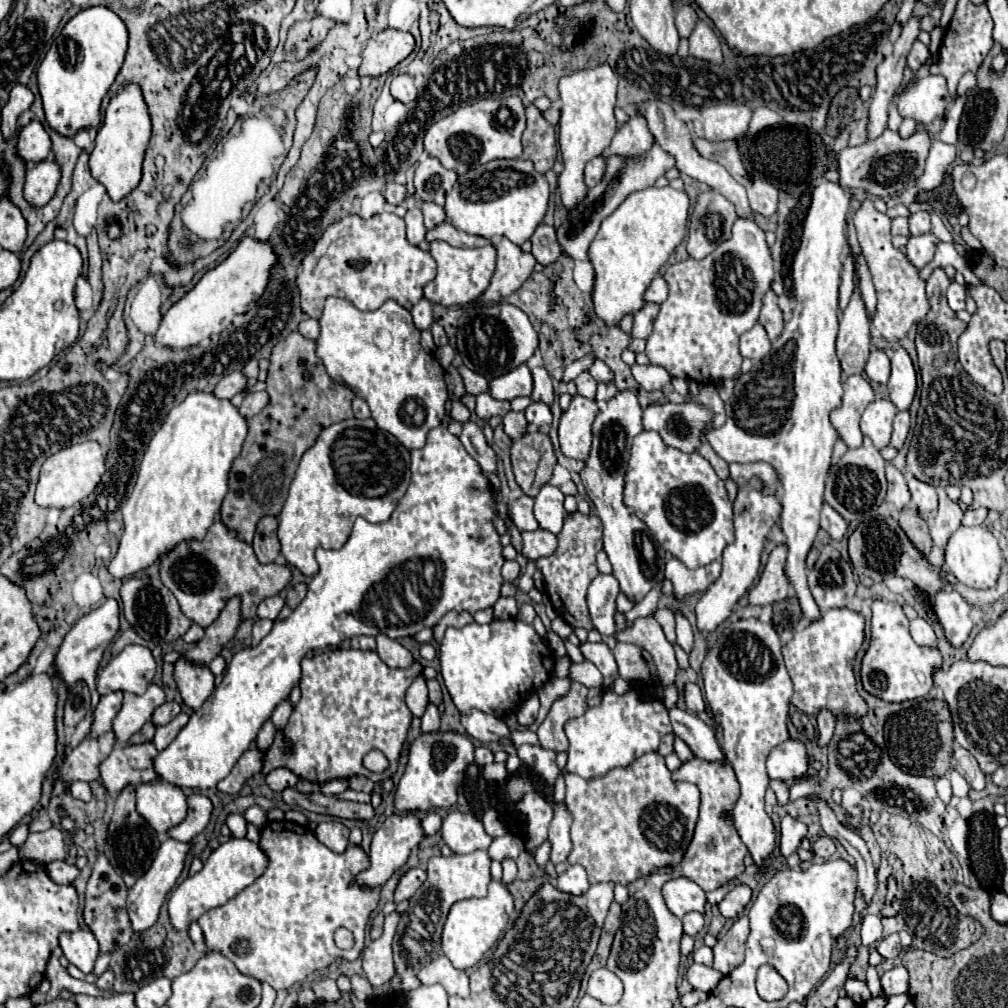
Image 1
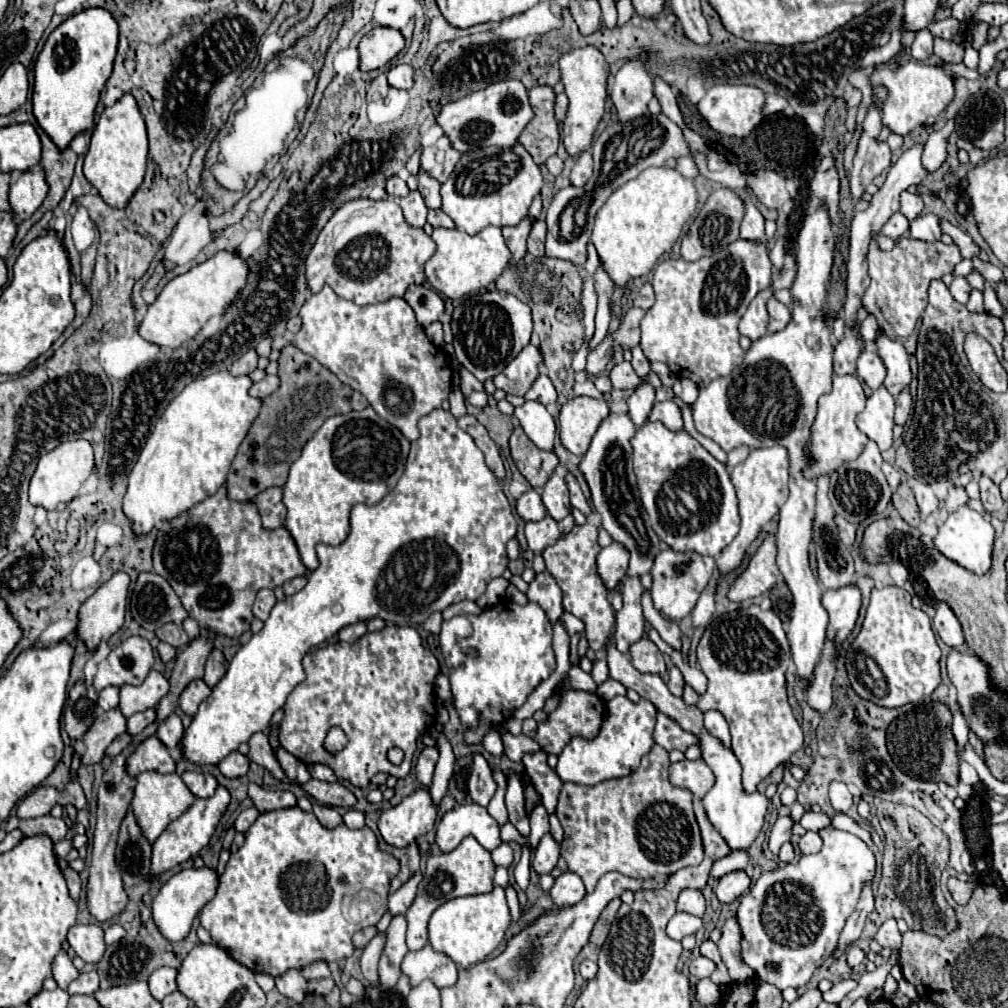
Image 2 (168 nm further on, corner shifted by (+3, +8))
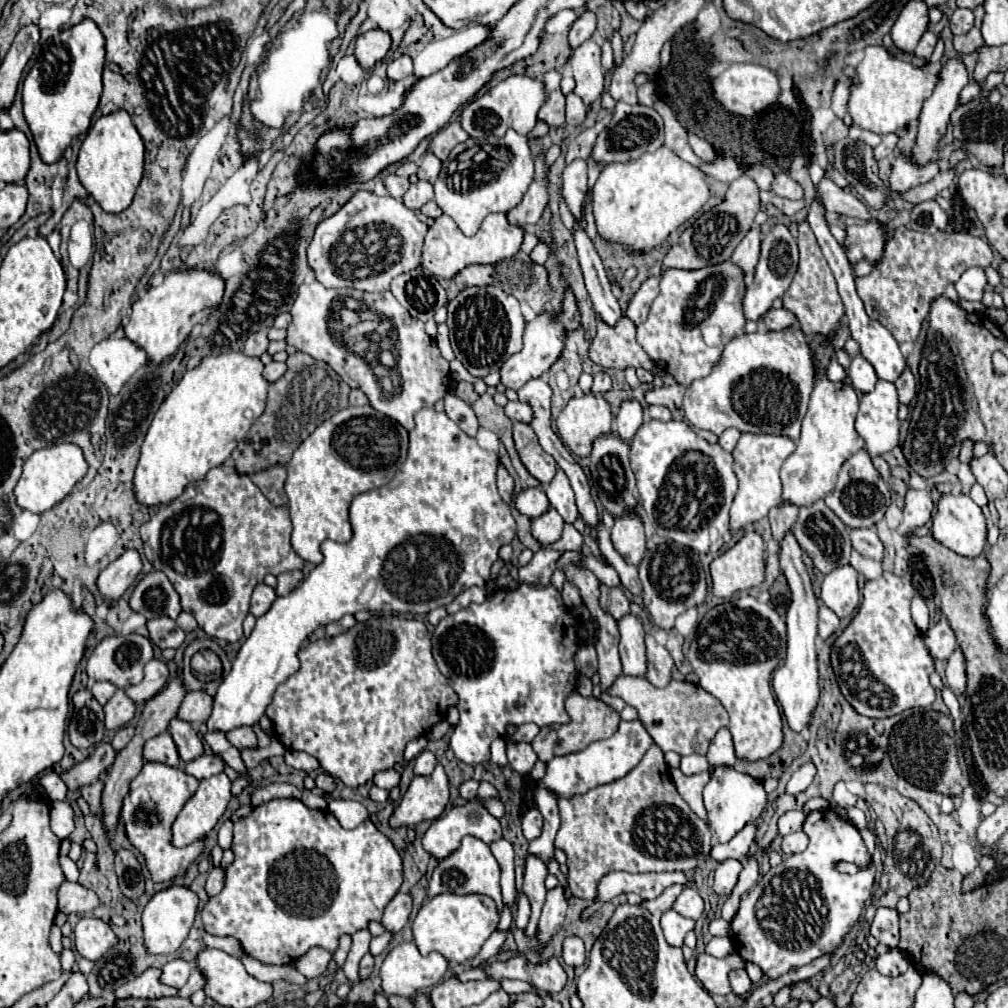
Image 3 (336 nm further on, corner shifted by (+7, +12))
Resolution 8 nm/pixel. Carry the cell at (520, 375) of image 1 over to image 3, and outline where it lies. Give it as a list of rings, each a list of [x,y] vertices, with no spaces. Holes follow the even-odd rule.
[[[571,292],[565,294],[565,300],[563,300],[563,312],[559,316],[549,316],[549,314],[539,314],[533,322],[527,324],[525,328],[525,348],[517,354],[513,354],[501,368],[501,384],[505,388],[511,388],[511,390],[519,390],[523,388],[531,378],[539,378],[543,376],[551,364],[559,358],[561,354],[561,348],[563,348],[563,338],[569,330],[577,328],[579,326],[579,314],[577,314],[577,306],[575,306],[575,298]]]

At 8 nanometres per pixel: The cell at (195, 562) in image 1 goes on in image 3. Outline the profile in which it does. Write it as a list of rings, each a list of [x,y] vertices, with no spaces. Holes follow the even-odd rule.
[[[231,460],[225,462],[225,464],[221,464],[221,466],[217,466],[217,468],[213,468],[213,470],[209,470],[209,472],[207,472],[207,478],[205,478],[203,482],[189,484],[189,488],[185,488],[185,492],[183,492],[177,500],[173,500],[173,504],[159,508],[159,510],[151,516],[151,520],[141,526],[141,538],[143,538],[143,548],[145,548],[147,560],[153,564],[155,570],[165,572],[165,576],[169,578],[169,582],[171,582],[173,588],[177,590],[177,594],[181,596],[181,606],[183,606],[183,610],[195,616],[199,628],[201,628],[207,636],[211,636],[211,638],[223,638],[223,640],[227,640],[227,642],[237,642],[237,640],[243,636],[243,620],[245,620],[245,616],[249,614],[249,598],[251,598],[253,588],[255,588],[257,584],[261,584],[267,574],[277,576],[277,574],[287,572],[287,570],[301,570],[303,564],[305,564],[305,562],[295,554],[295,550],[293,550],[293,546],[291,546],[291,520],[289,520],[289,510],[287,510],[287,506],[275,508],[273,504],[269,504],[269,500],[261,494],[261,490],[251,482],[249,476],[239,476],[239,474],[235,472]]]

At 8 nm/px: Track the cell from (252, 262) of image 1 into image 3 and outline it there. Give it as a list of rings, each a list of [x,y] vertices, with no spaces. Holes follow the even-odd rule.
[[[187,268],[165,274],[159,286],[153,286],[133,304],[133,312],[125,326],[125,336],[141,346],[153,362],[161,362],[175,354],[181,342],[191,334],[193,326],[199,324],[203,316],[209,316],[219,308],[225,294],[225,280],[205,268]]]

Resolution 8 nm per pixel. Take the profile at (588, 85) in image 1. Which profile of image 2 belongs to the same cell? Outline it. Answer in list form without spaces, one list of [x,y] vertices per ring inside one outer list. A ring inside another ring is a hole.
[[[577,48],[561,56],[561,82],[565,84],[565,94],[569,98],[569,112],[563,122],[563,144],[571,156],[579,156],[587,148],[591,148],[591,138],[597,128],[597,124],[603,118],[605,112],[605,100],[607,100],[607,62],[605,56],[593,48]]]

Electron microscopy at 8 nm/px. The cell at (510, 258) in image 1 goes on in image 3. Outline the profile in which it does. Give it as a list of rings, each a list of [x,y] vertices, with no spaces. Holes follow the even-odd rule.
[[[539,156],[535,160],[535,182],[525,192],[521,204],[507,214],[511,226],[527,228],[531,224],[537,224],[537,220],[541,218],[541,212],[543,212],[543,208],[547,204],[545,178],[547,178],[547,170],[543,166],[543,156]]]

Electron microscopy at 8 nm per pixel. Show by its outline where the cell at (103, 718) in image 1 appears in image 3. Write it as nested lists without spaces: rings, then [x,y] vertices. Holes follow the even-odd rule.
[[[95,682],[91,686],[91,692],[93,692],[93,696],[97,698],[99,704],[107,704],[113,698],[113,694],[117,692],[117,688],[111,682]]]

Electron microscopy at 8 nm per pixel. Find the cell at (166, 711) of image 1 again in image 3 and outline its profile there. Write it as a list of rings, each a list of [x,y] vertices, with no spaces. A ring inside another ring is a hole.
[[[123,726],[121,730],[117,730],[117,732],[115,732],[115,736],[113,736],[111,744],[117,748],[117,752],[119,752],[119,750],[121,750],[121,748],[123,748],[131,738],[133,738],[133,730],[135,730],[133,726]]]

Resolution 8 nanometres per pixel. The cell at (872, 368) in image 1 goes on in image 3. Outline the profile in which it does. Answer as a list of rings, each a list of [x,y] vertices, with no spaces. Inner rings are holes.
[[[857,354],[851,360],[851,366],[849,366],[849,380],[851,380],[851,384],[853,384],[855,390],[871,392],[875,388],[875,382],[879,378],[877,378],[875,368],[861,354]]]

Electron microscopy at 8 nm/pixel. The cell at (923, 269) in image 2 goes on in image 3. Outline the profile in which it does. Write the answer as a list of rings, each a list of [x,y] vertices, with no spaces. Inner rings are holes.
[[[899,226],[889,238],[883,258],[873,264],[869,276],[857,278],[857,292],[867,314],[881,322],[897,342],[915,342],[921,322],[927,318],[931,302],[943,294],[947,282],[955,282],[971,266],[989,266],[993,260],[991,246],[967,232],[921,234]]]

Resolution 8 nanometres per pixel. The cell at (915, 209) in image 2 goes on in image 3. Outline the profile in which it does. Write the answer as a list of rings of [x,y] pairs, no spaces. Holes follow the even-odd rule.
[[[897,158],[889,176],[891,190],[897,194],[905,194],[907,190],[927,180],[925,172],[939,172],[939,164],[933,160],[927,166],[915,166],[909,158]]]

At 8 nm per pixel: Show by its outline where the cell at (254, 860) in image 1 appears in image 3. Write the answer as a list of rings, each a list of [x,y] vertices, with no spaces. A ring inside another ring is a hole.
[[[169,886],[165,890],[159,890],[145,906],[143,910],[143,932],[145,932],[145,948],[149,948],[149,952],[153,954],[171,954],[175,952],[183,940],[187,938],[195,914],[197,914],[197,904],[199,904],[199,896],[187,888],[187,886]]]

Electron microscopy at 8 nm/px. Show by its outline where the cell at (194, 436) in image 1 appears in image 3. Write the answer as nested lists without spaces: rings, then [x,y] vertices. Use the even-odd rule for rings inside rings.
[[[229,352],[205,358],[197,368],[189,370],[183,376],[183,380],[171,390],[171,394],[165,398],[165,402],[153,416],[149,432],[141,444],[141,458],[137,462],[133,478],[133,494],[139,504],[147,508],[171,504],[189,484],[205,480],[211,468],[221,466],[231,456],[231,452],[249,432],[251,424],[265,410],[269,384],[261,376],[261,370],[263,364],[259,358],[249,358],[243,352]]]

